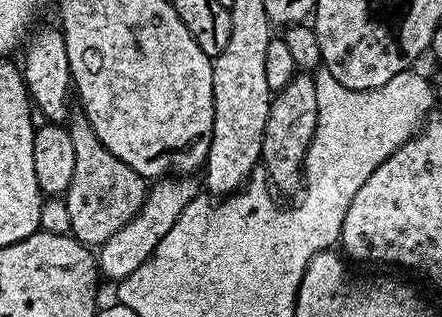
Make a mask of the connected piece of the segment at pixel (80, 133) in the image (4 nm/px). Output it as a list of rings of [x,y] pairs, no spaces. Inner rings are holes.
[[[84,114],[77,115],[71,115],[68,120],[72,147],[76,154],[76,166],[72,170],[72,182],[64,194],[68,206],[68,219],[72,222],[69,235],[80,241],[81,244],[100,246],[108,238],[112,238],[112,234],[116,234],[116,230],[124,227],[137,214],[140,206],[146,201],[148,184],[140,173],[132,170],[132,166],[120,162],[120,158],[116,158],[116,154],[112,154],[112,150],[108,150],[104,146],[104,142],[100,142],[100,138],[96,138],[96,130],[92,130],[92,126]]]

